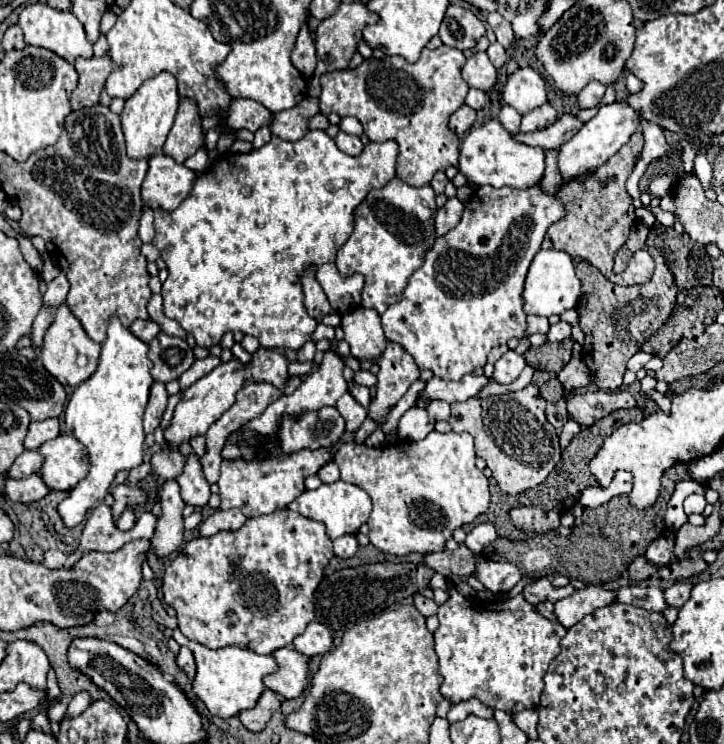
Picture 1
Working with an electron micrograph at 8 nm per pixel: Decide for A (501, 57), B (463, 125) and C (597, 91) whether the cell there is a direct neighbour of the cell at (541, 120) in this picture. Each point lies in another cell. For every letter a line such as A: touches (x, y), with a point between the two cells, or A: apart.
A: apart
B: apart
C: apart

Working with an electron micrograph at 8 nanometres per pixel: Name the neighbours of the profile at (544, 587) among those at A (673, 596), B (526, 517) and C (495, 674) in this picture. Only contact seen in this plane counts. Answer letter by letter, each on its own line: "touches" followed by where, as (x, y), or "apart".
A: apart
B: apart
C: touches (526, 600)

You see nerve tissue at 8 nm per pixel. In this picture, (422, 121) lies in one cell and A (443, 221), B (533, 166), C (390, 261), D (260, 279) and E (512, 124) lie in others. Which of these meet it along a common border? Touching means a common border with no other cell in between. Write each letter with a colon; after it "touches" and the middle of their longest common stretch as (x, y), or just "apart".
A: apart
B: touches (459, 151)
C: touches (410, 184)
D: touches (398, 151)
E: apart

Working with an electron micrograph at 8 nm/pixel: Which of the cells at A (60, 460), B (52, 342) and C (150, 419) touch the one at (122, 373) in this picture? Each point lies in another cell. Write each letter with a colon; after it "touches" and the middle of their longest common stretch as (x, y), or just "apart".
A: touches (84, 457)
B: touches (93, 371)
C: touches (145, 407)

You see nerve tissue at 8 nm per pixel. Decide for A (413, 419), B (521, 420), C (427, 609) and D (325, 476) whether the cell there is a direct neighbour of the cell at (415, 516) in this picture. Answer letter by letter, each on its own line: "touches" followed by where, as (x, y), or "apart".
A: touches (415, 440)
B: touches (471, 436)
C: apart
D: touches (337, 466)

